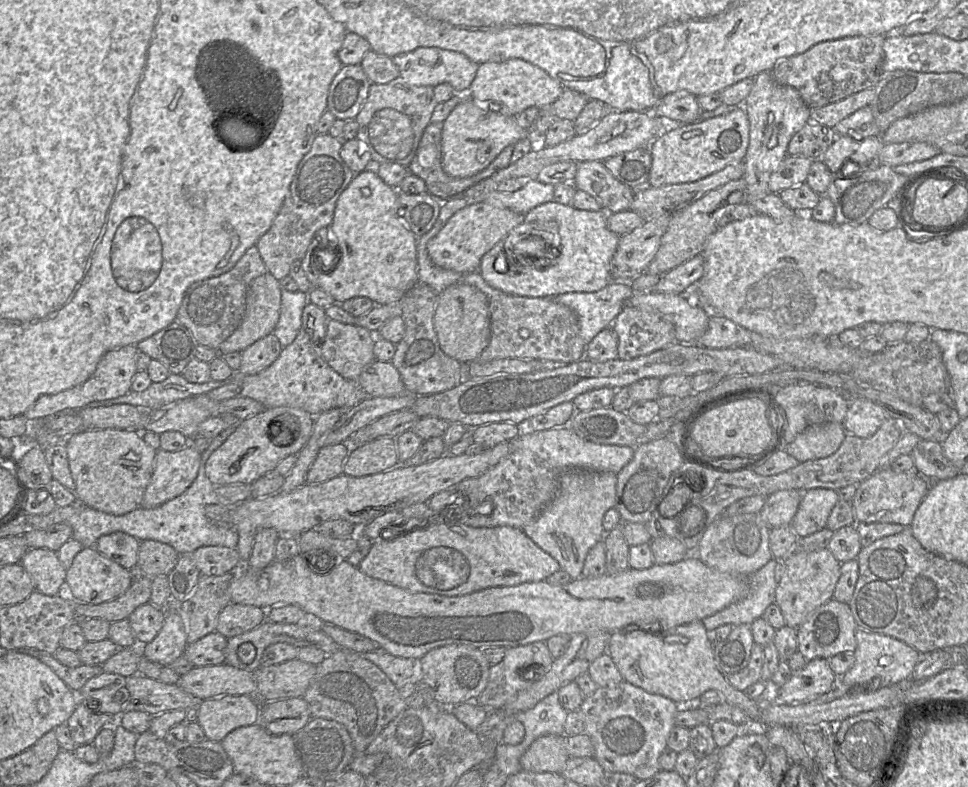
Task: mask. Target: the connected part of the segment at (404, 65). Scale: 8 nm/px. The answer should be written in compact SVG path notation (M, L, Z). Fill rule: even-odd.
M419 47L391 58L399 69L399 76L408 83L422 86L449 83L456 91L456 94L469 93L470 86L480 65L463 53L438 47Z

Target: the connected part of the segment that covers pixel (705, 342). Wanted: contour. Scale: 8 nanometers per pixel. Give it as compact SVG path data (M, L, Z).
M711 315L708 328L697 344L712 349L749 346L751 334L721 315Z

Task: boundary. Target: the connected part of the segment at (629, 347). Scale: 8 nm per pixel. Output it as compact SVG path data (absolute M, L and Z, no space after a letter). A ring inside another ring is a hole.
M625 305L612 326L618 336L618 358L633 359L677 343L674 325L637 307Z

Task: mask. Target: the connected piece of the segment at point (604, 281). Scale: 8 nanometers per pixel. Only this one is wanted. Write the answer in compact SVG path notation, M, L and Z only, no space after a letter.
M555 201L536 206L524 216L524 221L535 230L551 234L553 252L550 259L536 258L521 265L511 253L506 256L509 270L498 272L495 260L504 250L501 241L482 257L478 271L491 287L521 297L553 298L564 293L599 291L612 281L611 262L621 237L608 229L607 218L608 213L604 210L579 210Z

